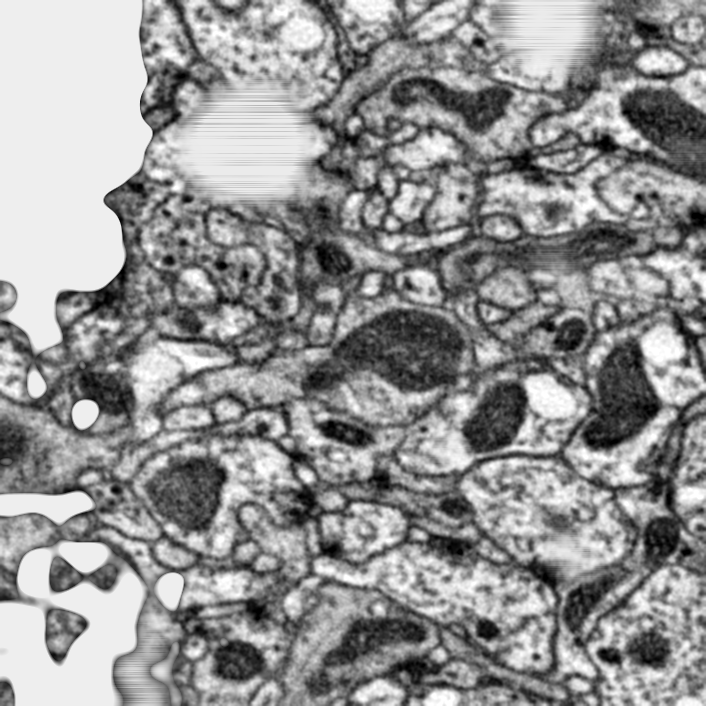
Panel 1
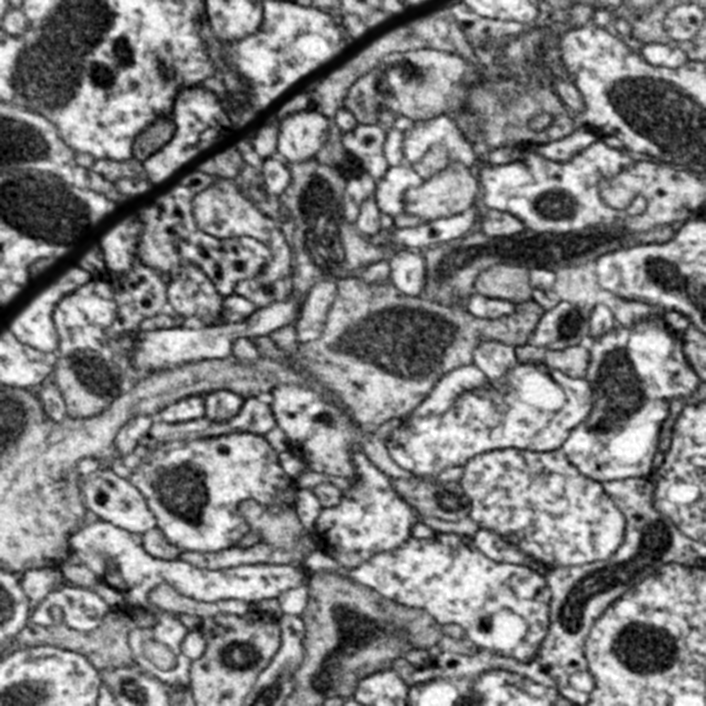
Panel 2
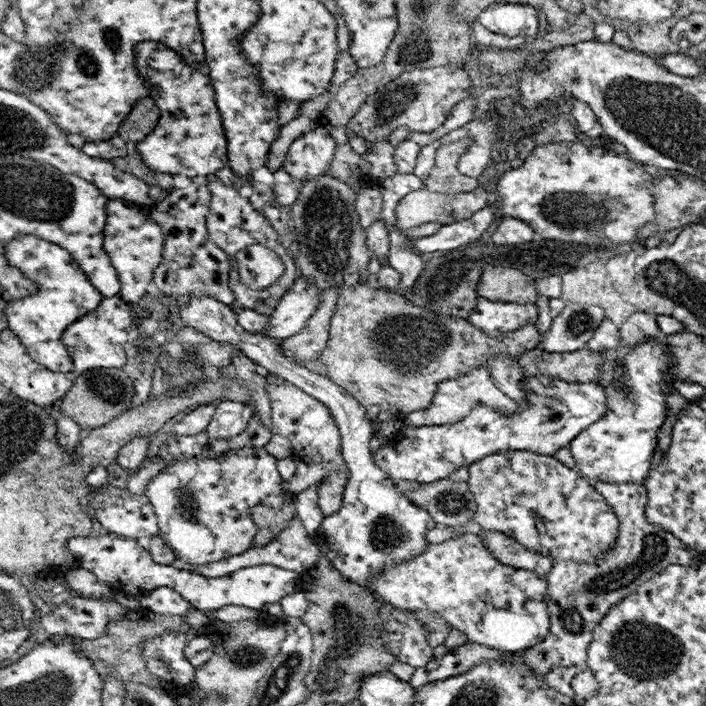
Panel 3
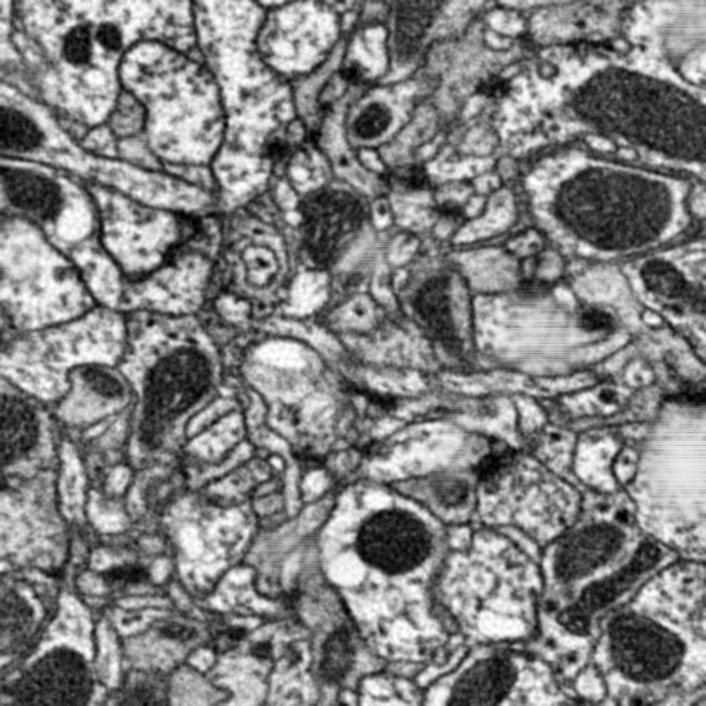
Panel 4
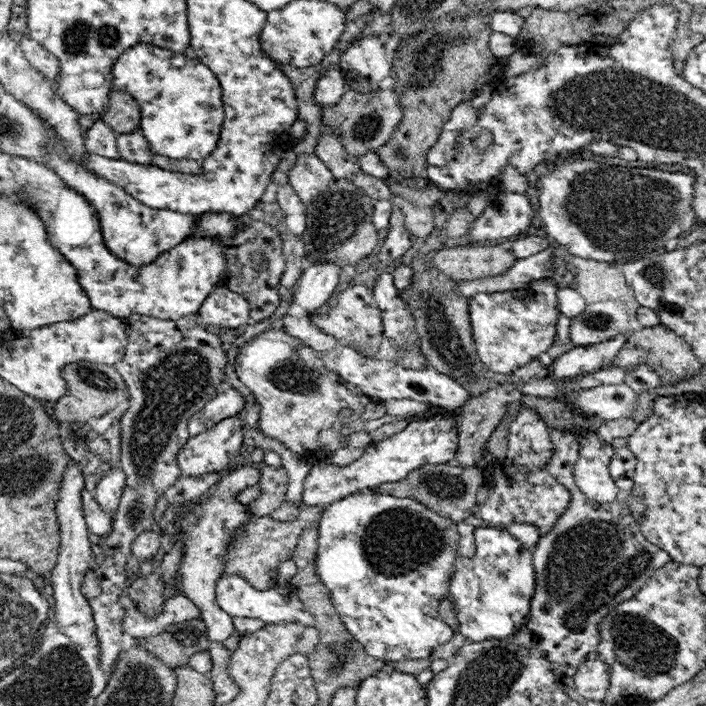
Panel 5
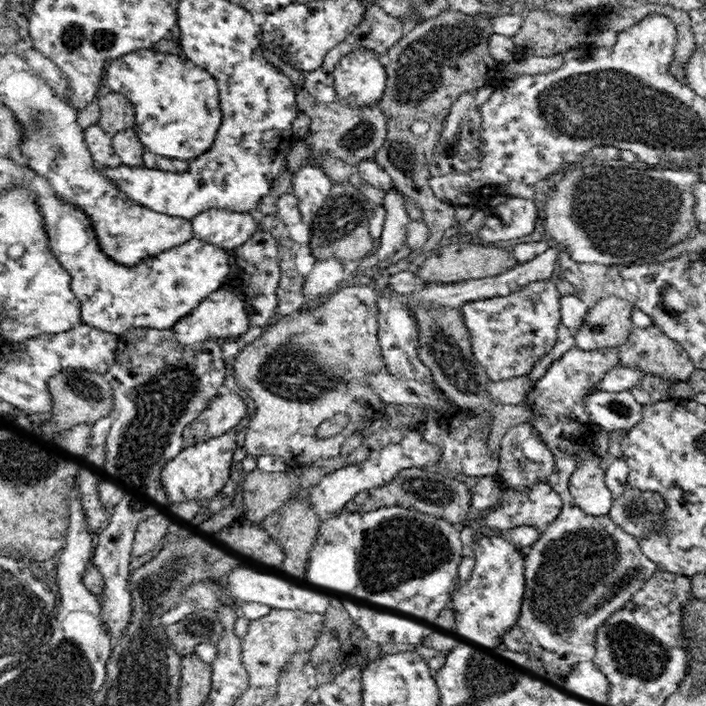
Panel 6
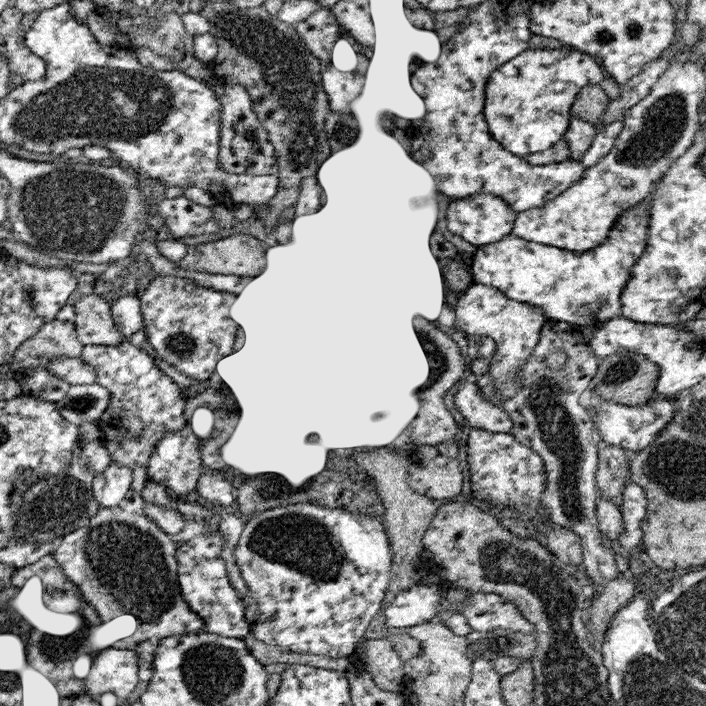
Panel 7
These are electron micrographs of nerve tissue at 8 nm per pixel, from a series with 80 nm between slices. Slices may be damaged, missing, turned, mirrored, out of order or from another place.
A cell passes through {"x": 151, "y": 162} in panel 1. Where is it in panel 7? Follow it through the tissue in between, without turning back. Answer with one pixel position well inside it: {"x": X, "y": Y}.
{"x": 527, "y": 102}

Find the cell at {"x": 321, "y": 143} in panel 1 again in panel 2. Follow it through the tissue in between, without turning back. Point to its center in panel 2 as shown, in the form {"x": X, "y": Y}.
{"x": 301, "y": 136}

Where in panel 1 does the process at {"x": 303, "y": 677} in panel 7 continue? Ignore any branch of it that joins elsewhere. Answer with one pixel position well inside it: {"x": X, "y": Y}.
{"x": 386, "y": 695}

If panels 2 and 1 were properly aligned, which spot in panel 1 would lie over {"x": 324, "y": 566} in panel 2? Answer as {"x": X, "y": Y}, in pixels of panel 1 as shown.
{"x": 327, "y": 570}

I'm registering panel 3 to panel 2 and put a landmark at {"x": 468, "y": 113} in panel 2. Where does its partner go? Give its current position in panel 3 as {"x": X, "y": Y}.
{"x": 477, "y": 125}

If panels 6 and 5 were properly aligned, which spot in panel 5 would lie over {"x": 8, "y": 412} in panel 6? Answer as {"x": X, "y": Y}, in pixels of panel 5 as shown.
{"x": 16, "y": 396}

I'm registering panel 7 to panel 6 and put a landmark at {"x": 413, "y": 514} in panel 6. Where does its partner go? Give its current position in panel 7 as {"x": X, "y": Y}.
{"x": 288, "y": 507}

